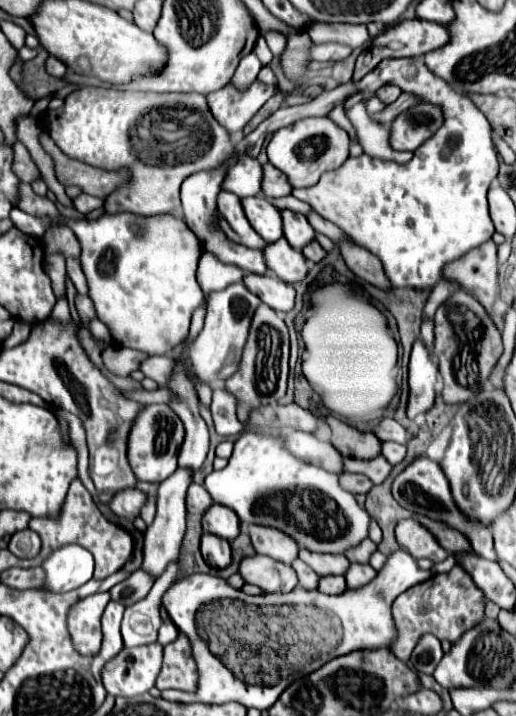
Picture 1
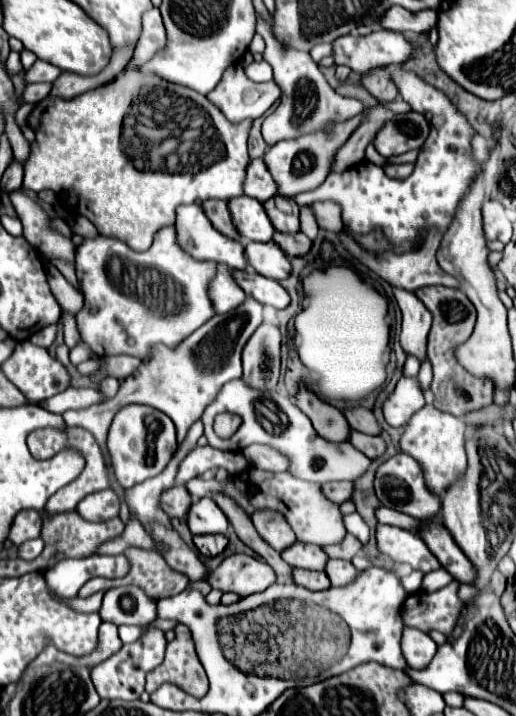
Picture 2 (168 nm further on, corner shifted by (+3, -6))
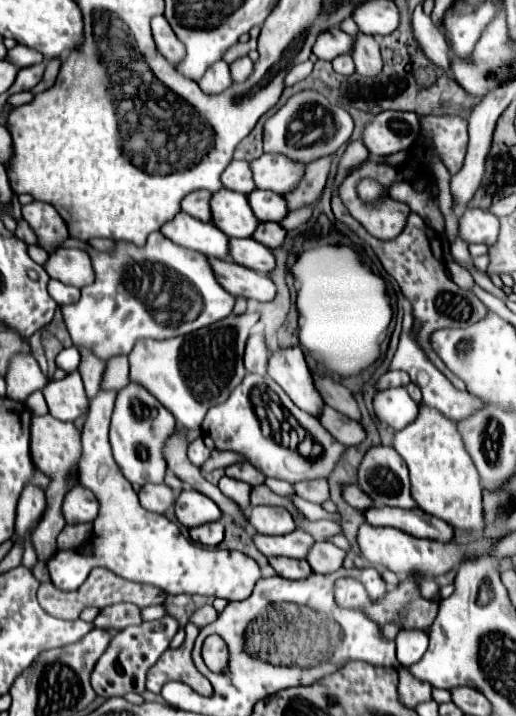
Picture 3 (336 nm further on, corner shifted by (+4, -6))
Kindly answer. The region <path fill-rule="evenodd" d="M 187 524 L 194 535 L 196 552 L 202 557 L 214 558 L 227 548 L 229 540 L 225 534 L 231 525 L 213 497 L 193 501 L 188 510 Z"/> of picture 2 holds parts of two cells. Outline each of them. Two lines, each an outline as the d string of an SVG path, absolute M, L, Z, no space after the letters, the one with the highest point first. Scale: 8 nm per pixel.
M213 497L193 501L188 510L187 524L193 535L227 534L230 522Z
M223 534L214 535L194 535L193 544L197 553L202 557L214 558L222 554L228 545L228 537Z

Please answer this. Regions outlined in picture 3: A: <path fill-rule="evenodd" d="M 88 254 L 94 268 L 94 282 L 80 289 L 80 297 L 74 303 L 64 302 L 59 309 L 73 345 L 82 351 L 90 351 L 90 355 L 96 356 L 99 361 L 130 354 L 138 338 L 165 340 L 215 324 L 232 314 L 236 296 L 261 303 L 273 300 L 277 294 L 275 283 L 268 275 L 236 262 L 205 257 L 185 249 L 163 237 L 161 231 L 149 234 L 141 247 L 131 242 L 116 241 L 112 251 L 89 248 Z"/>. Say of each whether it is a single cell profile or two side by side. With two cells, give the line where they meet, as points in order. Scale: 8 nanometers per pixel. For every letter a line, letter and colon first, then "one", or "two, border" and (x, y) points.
A: two, border (207, 257), (206, 262), (214, 279), (235, 297)

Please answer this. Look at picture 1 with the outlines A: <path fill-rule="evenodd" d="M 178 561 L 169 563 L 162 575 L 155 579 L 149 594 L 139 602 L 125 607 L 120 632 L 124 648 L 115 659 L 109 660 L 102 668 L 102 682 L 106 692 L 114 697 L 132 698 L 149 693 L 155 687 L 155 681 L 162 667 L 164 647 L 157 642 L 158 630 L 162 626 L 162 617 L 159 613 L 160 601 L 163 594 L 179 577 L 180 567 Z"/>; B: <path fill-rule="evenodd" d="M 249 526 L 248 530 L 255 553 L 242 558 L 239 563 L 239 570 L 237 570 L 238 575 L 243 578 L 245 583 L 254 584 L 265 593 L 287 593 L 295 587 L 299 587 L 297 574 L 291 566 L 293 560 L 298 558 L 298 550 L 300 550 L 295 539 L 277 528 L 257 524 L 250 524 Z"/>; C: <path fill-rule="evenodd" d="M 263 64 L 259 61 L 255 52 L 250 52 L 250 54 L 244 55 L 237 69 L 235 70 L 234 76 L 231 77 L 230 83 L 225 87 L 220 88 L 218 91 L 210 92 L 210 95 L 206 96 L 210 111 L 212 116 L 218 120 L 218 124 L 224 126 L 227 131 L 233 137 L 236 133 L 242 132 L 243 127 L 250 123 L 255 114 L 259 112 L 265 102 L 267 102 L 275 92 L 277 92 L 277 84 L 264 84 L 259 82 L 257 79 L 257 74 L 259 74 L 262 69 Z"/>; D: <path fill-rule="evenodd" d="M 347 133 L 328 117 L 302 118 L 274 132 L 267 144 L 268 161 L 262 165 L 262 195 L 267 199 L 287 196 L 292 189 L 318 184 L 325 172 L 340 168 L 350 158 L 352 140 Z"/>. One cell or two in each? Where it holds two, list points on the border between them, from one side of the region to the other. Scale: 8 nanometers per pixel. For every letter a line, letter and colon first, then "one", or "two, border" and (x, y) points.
A: two, border (156, 642), (140, 645), (124, 647)
B: two, border (255, 553), (269, 555), (290, 565)
C: two, border (256, 78), (245, 90), (240, 90), (230, 83)
D: two, border (268, 161), (281, 172), (292, 188)

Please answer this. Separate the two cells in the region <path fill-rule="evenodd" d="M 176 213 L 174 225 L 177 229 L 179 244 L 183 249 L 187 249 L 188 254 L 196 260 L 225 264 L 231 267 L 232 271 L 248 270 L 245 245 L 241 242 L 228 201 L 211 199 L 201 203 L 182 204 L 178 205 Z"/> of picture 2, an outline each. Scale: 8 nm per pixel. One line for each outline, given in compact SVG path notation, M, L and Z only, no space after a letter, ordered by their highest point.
M211 199L201 202L201 204L208 219L210 219L210 222L212 222L218 232L233 240L241 241L239 230L237 230L232 218L231 207L228 206L228 201Z
M193 202L178 205L177 217L174 225L177 229L179 244L183 249L187 249L188 254L200 261L209 261L225 264L235 270L248 270L248 258L245 253L245 245L241 241L233 240L218 232L210 222L204 207L201 203Z

